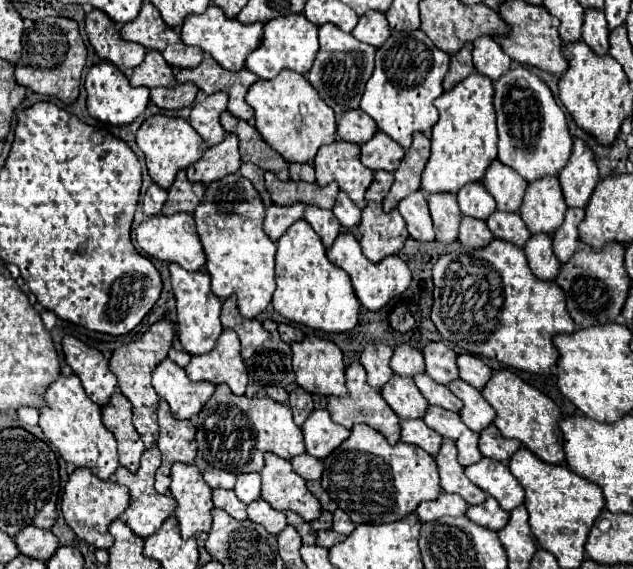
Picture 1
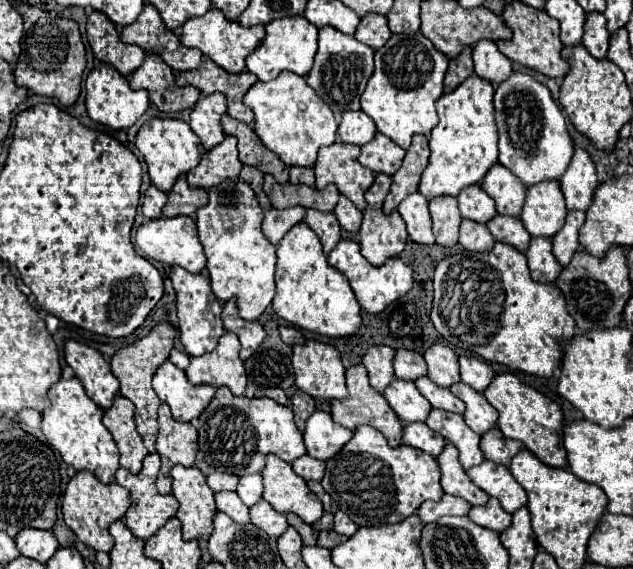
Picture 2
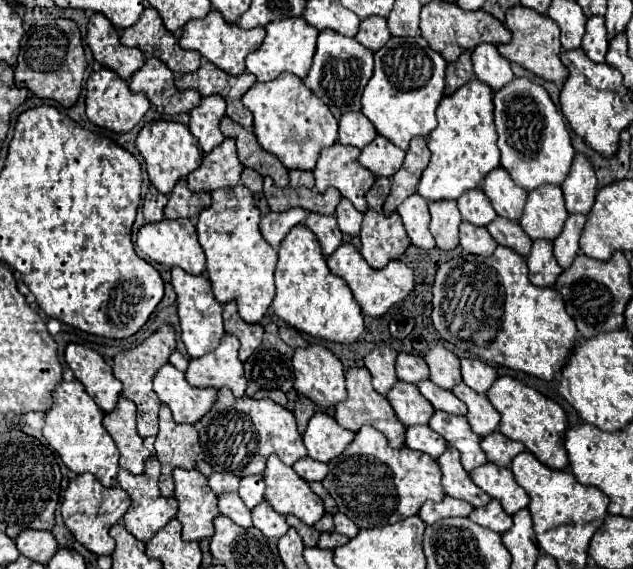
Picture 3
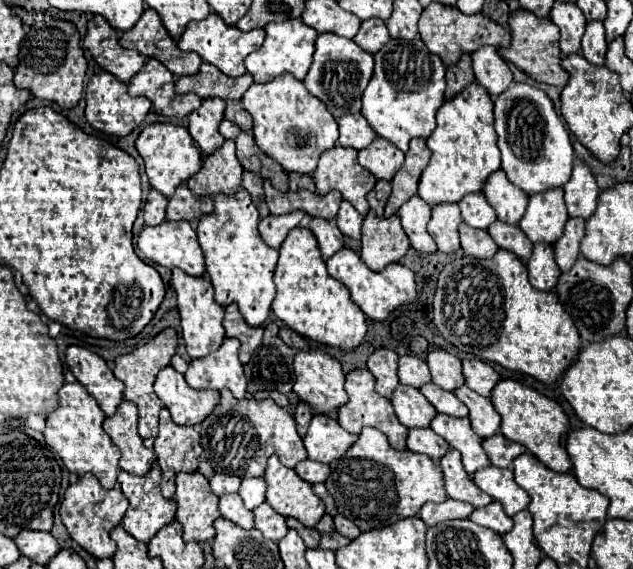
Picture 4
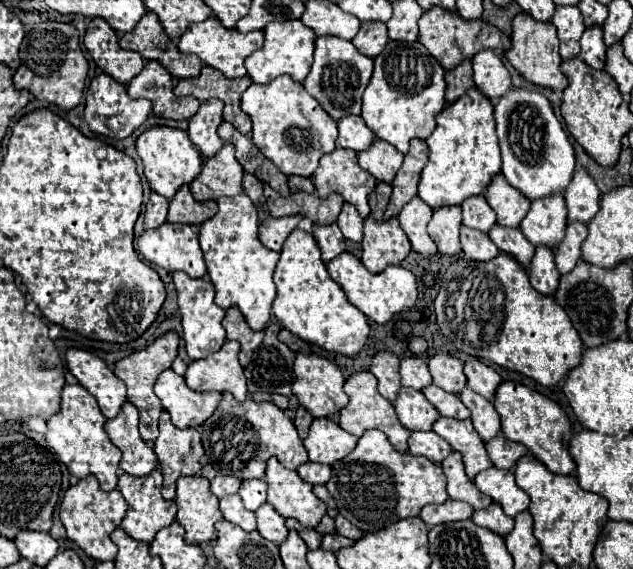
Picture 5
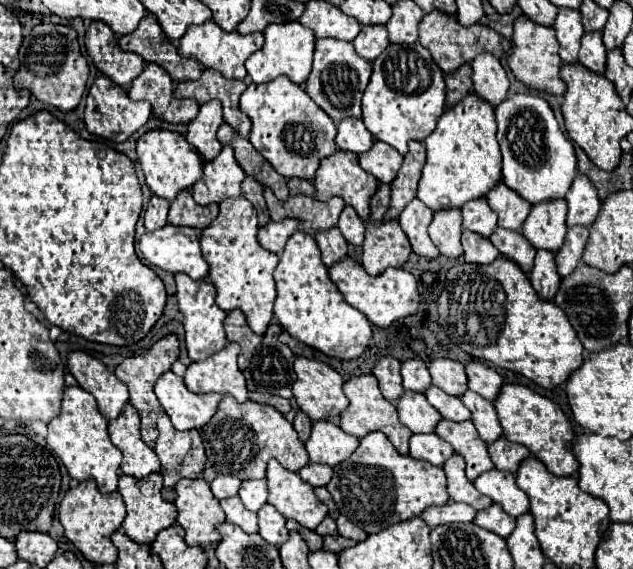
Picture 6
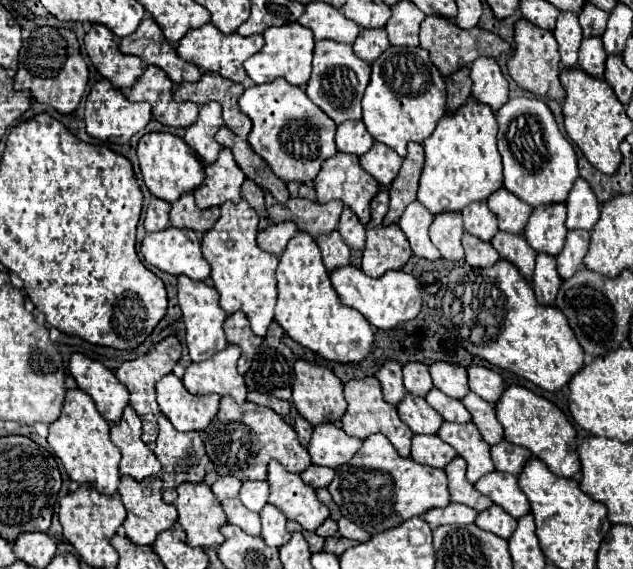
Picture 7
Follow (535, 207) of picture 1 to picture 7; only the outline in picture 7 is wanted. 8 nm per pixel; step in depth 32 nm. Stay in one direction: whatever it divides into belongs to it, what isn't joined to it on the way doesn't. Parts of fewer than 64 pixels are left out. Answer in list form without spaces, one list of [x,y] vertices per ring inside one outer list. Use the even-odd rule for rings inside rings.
[[[552,204],[552,208],[534,208],[524,228],[524,238],[536,252],[556,256],[566,238],[566,204]]]

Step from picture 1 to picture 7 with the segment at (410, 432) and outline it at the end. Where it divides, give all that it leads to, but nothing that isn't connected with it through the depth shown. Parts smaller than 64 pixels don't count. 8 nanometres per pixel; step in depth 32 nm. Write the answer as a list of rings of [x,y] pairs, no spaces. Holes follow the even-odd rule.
[[[416,434],[412,438],[410,456],[420,464],[428,464],[428,466],[434,466],[434,468],[444,468],[456,456],[456,450],[452,446],[448,446],[444,440],[440,440],[438,436]]]

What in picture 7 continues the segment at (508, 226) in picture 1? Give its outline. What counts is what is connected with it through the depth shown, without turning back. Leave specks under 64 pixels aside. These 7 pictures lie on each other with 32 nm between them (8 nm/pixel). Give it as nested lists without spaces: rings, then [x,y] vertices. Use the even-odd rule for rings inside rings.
[[[498,232],[492,240],[492,246],[498,250],[500,258],[512,262],[528,280],[534,272],[534,258],[536,252],[524,240],[524,236],[512,236],[508,232]]]

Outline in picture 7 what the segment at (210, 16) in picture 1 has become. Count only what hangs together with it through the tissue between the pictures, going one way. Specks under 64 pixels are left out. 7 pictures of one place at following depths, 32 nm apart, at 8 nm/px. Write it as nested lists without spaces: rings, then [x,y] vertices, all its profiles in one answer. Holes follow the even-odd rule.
[[[206,22],[204,26],[200,28],[190,28],[186,32],[186,36],[180,40],[178,44],[178,56],[188,60],[188,62],[194,62],[198,64],[202,70],[210,70],[210,72],[218,72],[222,74],[224,78],[230,78],[234,82],[240,82],[244,86],[250,84],[248,80],[248,74],[244,70],[244,60],[250,58],[252,54],[256,54],[260,48],[264,46],[264,38],[262,34],[252,34],[252,36],[240,36],[238,32],[232,32],[232,34],[224,34],[220,32],[212,22]]]

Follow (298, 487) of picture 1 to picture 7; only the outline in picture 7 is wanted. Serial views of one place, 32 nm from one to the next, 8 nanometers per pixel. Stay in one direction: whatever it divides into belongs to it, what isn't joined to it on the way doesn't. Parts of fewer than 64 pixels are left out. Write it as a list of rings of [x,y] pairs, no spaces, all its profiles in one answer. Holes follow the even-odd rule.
[[[270,460],[266,480],[270,484],[268,502],[280,508],[288,520],[316,530],[328,518],[328,508],[316,498],[314,488],[302,482],[300,474],[290,474],[282,464]]]

